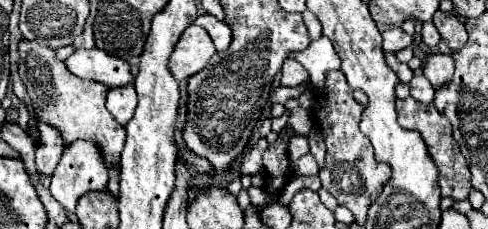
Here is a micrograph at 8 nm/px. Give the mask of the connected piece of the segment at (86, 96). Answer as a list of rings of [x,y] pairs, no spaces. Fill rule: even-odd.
[[[27,39],[19,41],[19,77],[23,79],[23,85],[27,89],[27,93],[33,99],[33,107],[35,107],[35,115],[51,125],[55,125],[65,143],[71,143],[71,139],[95,139],[105,155],[107,155],[107,163],[113,165],[119,161],[121,149],[123,149],[123,131],[125,127],[119,125],[115,121],[115,117],[107,111],[105,107],[105,95],[107,95],[107,87],[103,87],[97,81],[87,81],[87,79],[79,79],[77,75],[71,75],[71,71],[67,71],[65,63],[57,59],[57,51],[31,43]]]

